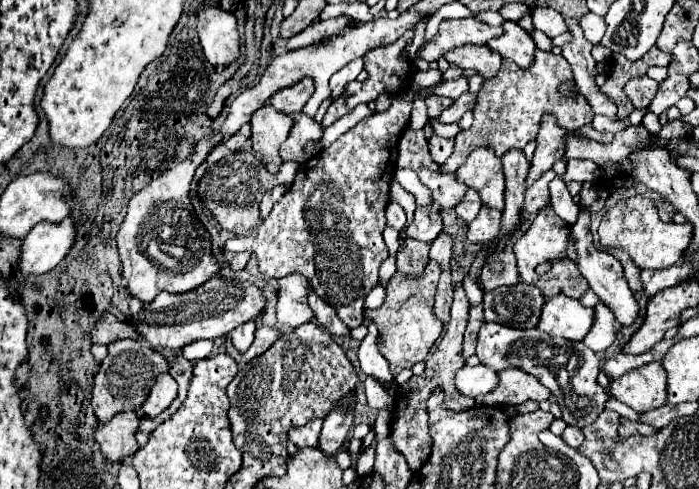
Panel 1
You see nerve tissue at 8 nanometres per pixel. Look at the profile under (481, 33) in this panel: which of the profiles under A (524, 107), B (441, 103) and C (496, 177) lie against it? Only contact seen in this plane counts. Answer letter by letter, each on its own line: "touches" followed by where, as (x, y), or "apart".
A: apart
B: apart
C: apart

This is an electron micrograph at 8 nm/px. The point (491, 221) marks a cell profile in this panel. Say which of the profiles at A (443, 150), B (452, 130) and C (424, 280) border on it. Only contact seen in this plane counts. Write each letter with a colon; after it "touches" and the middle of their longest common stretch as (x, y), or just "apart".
A: apart
B: apart
C: apart

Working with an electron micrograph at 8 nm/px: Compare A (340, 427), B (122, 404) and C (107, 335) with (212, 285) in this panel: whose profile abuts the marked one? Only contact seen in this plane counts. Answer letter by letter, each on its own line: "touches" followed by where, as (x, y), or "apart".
A: apart
B: touches (147, 344)
C: touches (134, 329)

